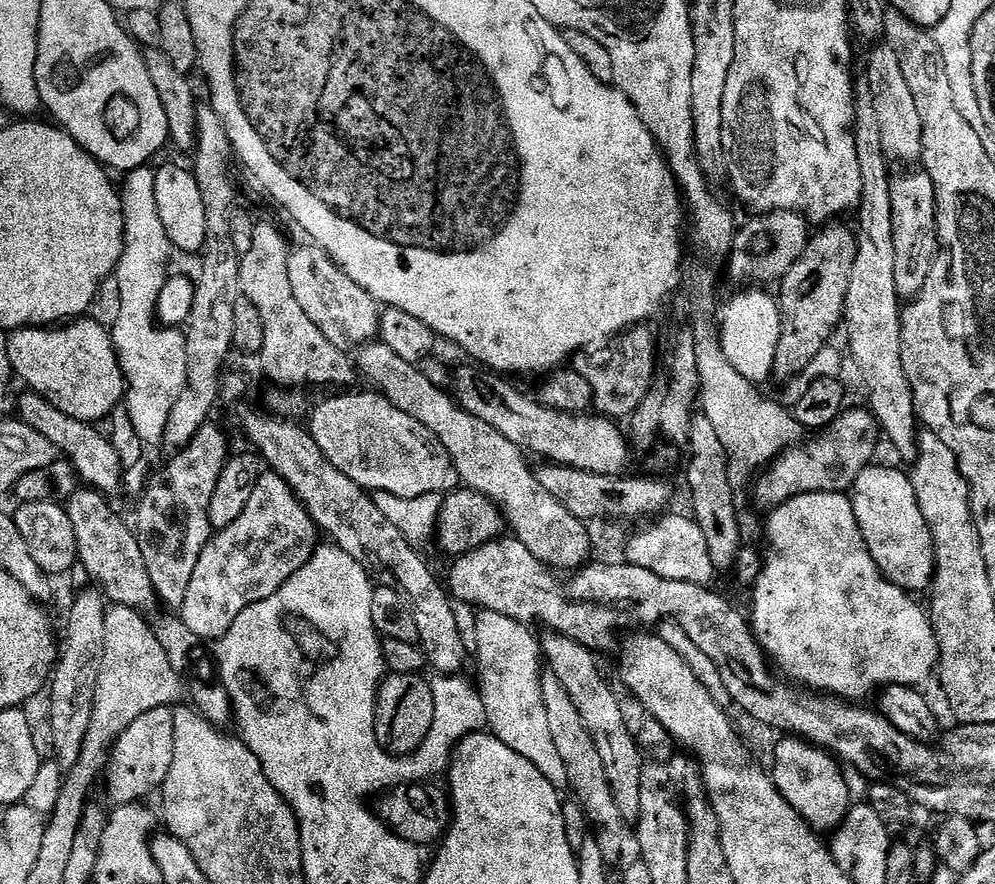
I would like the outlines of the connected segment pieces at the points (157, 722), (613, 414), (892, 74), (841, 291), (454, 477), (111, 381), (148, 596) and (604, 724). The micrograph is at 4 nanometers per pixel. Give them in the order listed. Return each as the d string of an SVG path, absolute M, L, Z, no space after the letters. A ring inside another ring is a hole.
M155 708L142 714L123 734L116 739L110 753L106 778L108 776L108 796L113 805L134 804L143 801L152 791L164 783L170 774L170 762L174 762L174 718L173 709Z
M648 326L629 328L615 337L610 346L589 351L580 359L575 361L574 367L582 373L586 382L590 382L595 411L616 422L631 418L640 409L641 402L648 397L648 391L657 379L656 340ZM584 358L585 360L580 360Z
M883 42L877 43L876 48L868 56L868 73L866 79L873 94L875 113L878 114L879 132L882 133L882 146L885 154L893 161L901 160L904 166L912 164L924 155L922 146L922 118L918 114L918 106L902 74L902 65L898 63L898 54L890 50Z
M829 222L811 233L806 250L794 266L779 281L778 307L780 310L780 337L776 343L771 379L787 382L806 366L824 348L829 347L832 335L844 320L844 303L854 266L857 233L844 222Z
M367 391L332 394L336 396L313 410L310 431L318 450L346 478L372 494L385 492L398 498L422 498L422 494L453 491L460 484L460 475L434 434L379 392Z
M80 318L63 326L29 326L13 331L8 340L8 364L16 371L16 376L25 385L25 389L37 392L46 398L62 414L70 414L70 418L100 422L116 407L121 407L126 396L124 375L116 357L116 347L107 327L103 328L96 320Z
M78 490L68 497L66 507L68 520L72 523L72 533L76 539L76 554L79 567L88 571L88 576L102 589L103 595L112 604L121 604L131 608L148 610L151 604L157 603L156 591L150 582L150 574L146 574L146 562L142 559L142 550L138 550L135 531L120 521L120 516L111 508L109 501L95 490Z
M545 631L540 640L540 651L546 661L547 671L562 682L566 694L570 694L578 715L582 718L582 726L590 730L590 738L594 738L594 746L598 746L598 755L602 758L602 767L606 770L606 782L610 784L610 794L618 806L618 814L625 822L635 822L640 816L642 804L642 780L640 774L645 761L640 760L642 749L637 743L633 729L628 729L624 721L624 712L620 709L620 700L612 693L610 685L604 681L600 668L596 665L593 649L584 648L578 642L566 638L557 632Z

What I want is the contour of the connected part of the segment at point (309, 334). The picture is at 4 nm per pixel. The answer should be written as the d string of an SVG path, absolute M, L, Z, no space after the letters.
M257 222L254 226L254 242L250 245L249 252L240 257L240 290L242 296L249 299L258 308L265 330L265 344L258 355L260 360L264 359L264 372L276 383L273 385L284 390L324 388L327 384L333 384L336 387L333 389L336 390L347 389L352 386L347 386L347 384L352 384L358 380L353 357L345 349L334 346L334 342L330 342L330 338L326 338L326 334L322 334L322 330L318 330L318 326L314 326L314 322L310 322L310 318L303 312L302 306L298 306L298 302L294 298L294 290L290 287L289 251L289 244L284 242L283 236L274 225Z

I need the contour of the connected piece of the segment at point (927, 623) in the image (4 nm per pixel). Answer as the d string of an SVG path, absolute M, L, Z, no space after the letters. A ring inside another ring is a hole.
M811 492L790 498L782 502L782 506L771 509L768 516L768 553L762 556L761 573L755 584L750 588L752 593L752 612L750 611L750 625L752 633L760 644L760 649L770 661L771 667L785 681L799 686L804 690L811 690L817 694L835 696L849 702L864 702L872 691L883 690L891 684L905 684L907 686L923 685L928 675L937 671L940 663L940 647L936 641L936 632L927 611L924 612L915 604L913 597L904 589L894 586L878 570L874 558L870 558L866 542L860 533L858 522L854 518L851 499L843 492Z

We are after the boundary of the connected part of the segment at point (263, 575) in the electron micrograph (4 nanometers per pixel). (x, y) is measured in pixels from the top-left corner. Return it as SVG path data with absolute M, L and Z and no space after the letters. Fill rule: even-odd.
M265 471L256 481L250 502L246 502L246 510L242 510L242 514L238 514L230 526L219 529L202 550L198 566L194 566L194 578L190 578L190 590L186 590L186 602L178 610L180 619L186 626L190 626L190 630L194 630L201 641L219 640L226 634L226 630L230 630L230 626L234 626L234 618L238 618L242 610L270 598L270 594L278 591L295 572L306 566L318 547L316 536L316 523L300 505L300 499L292 493L292 487L275 472Z

